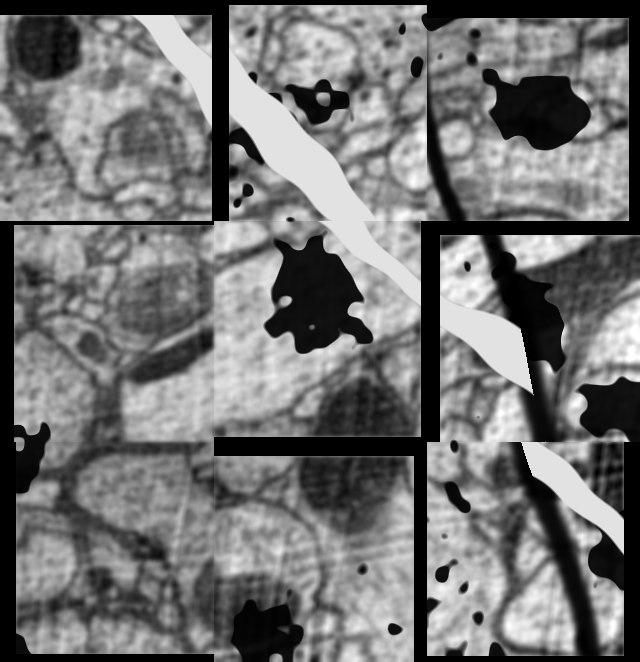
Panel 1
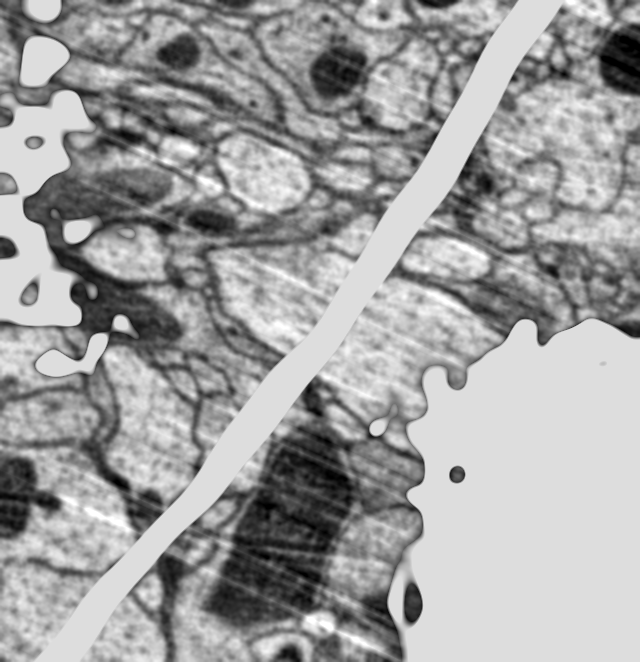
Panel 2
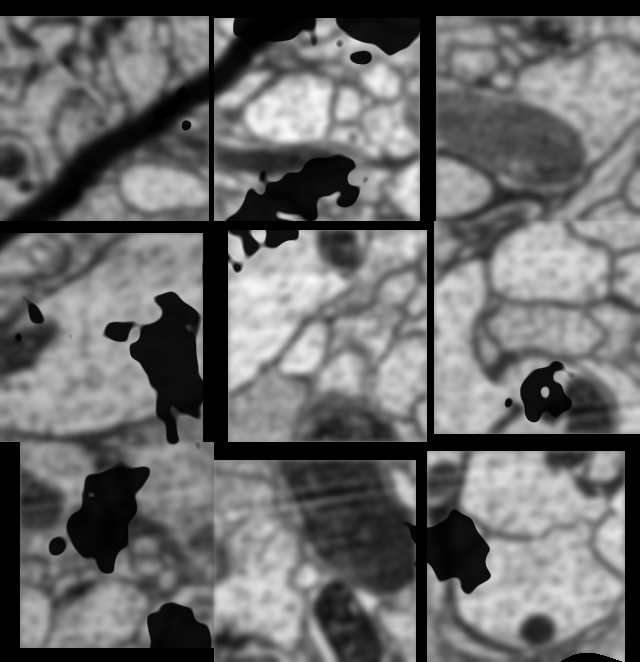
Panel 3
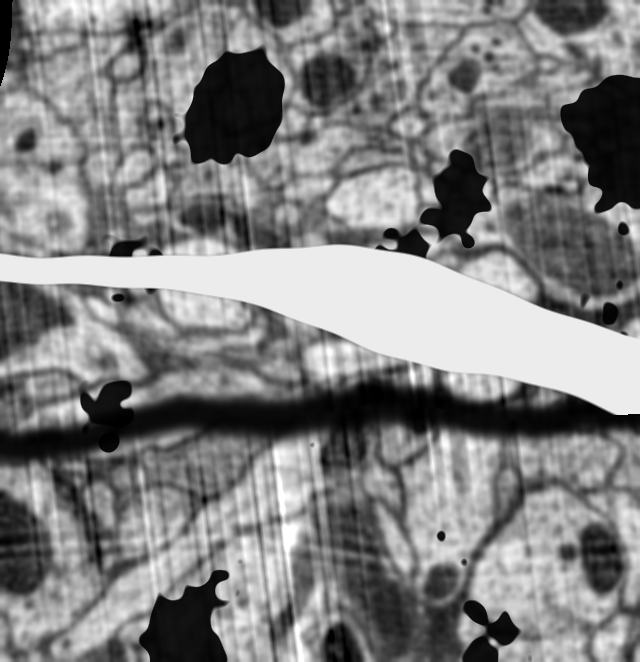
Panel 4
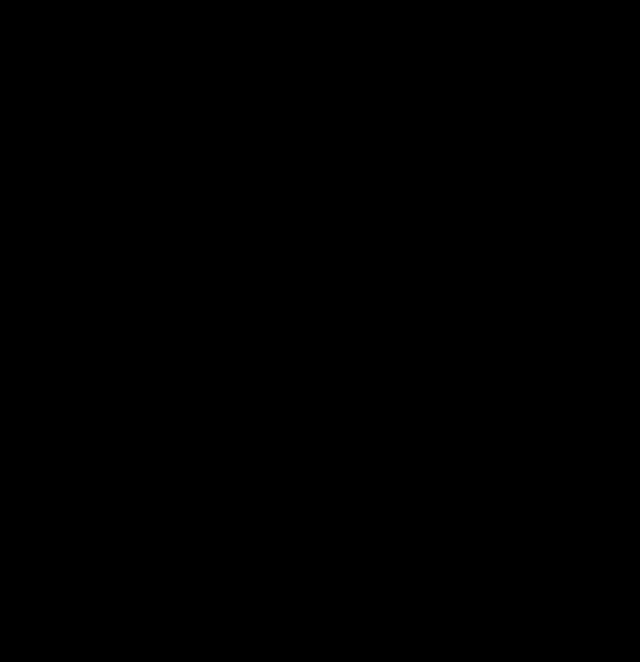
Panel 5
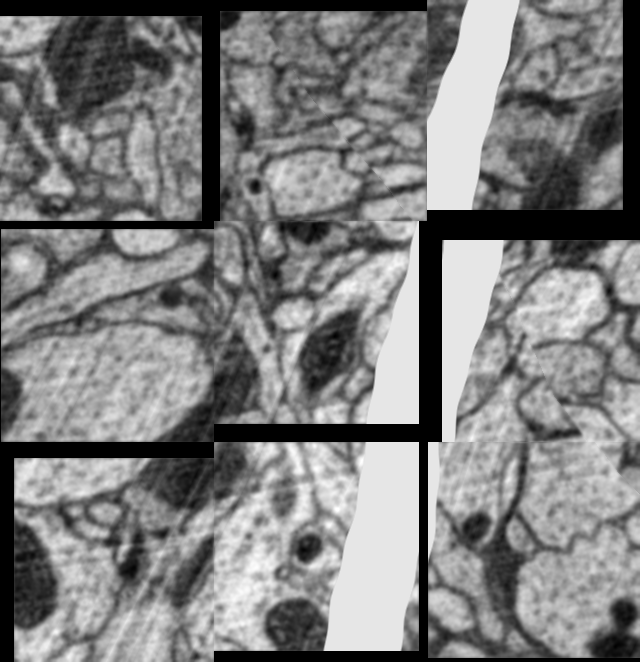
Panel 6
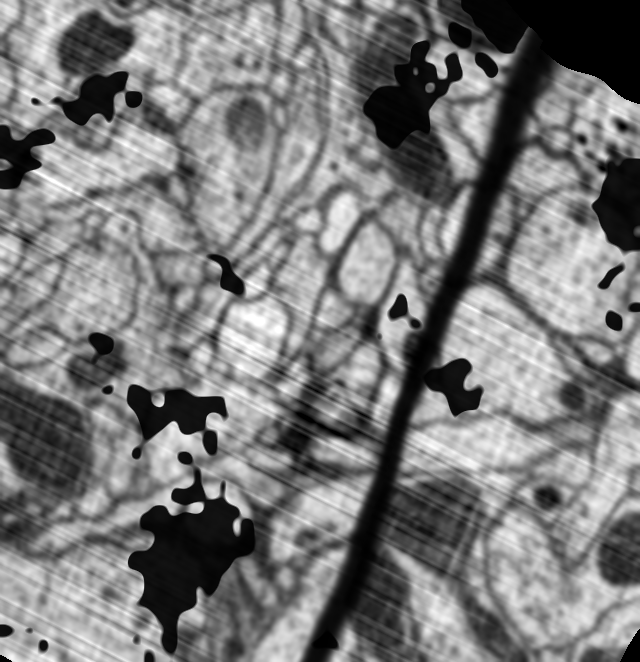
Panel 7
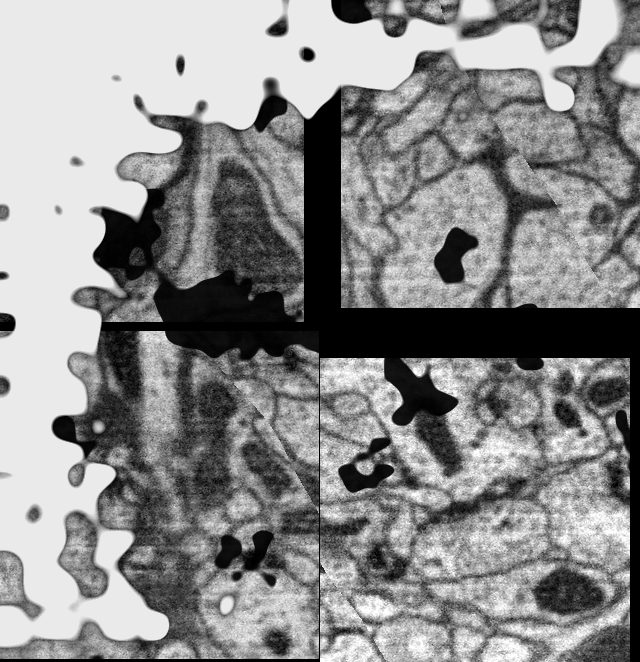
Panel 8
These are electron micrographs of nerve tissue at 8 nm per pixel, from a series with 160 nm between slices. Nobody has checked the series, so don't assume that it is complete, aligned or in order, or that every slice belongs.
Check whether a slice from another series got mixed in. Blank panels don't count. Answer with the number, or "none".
none

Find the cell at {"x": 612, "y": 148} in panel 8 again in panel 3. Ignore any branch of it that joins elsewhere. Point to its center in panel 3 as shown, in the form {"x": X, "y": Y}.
{"x": 636, "y": 412}

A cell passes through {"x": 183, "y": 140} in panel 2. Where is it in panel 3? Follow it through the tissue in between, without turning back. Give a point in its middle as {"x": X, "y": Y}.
{"x": 381, "y": 81}

